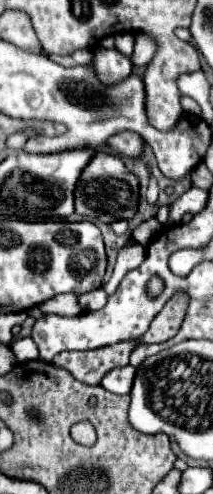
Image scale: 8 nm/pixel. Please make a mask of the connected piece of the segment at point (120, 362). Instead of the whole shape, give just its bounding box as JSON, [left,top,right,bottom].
[51,345,129,385]

